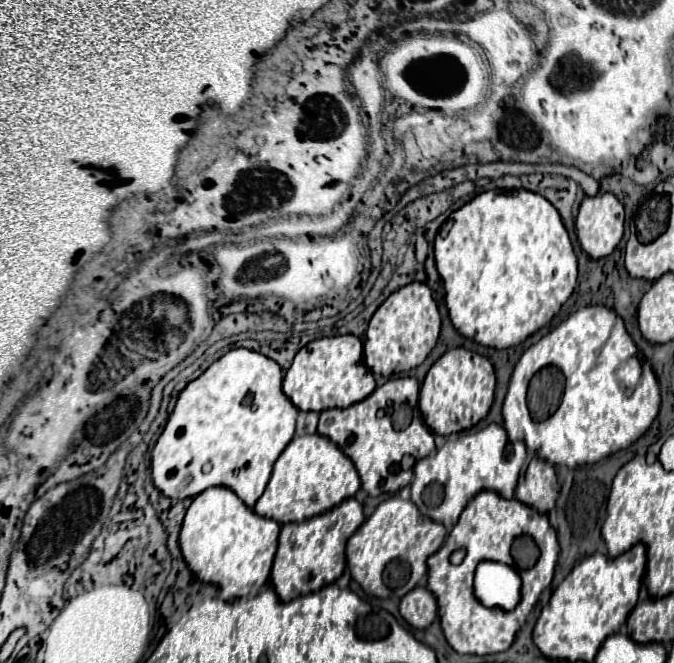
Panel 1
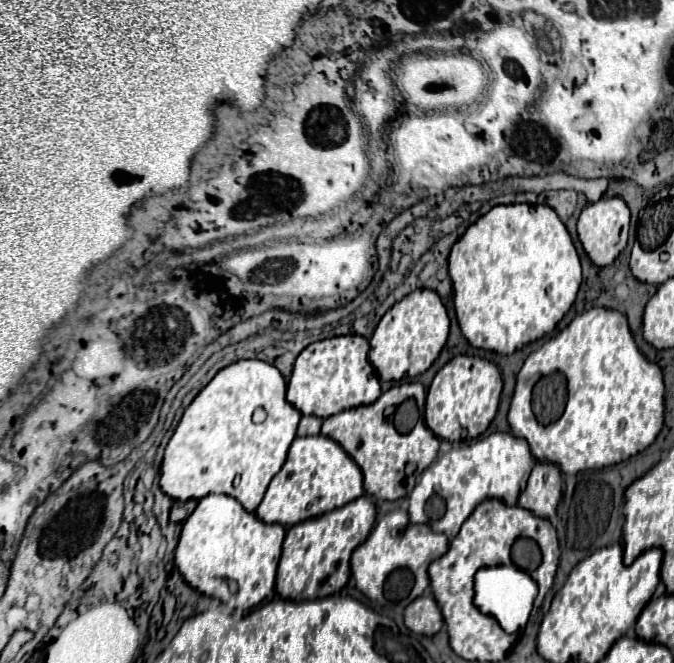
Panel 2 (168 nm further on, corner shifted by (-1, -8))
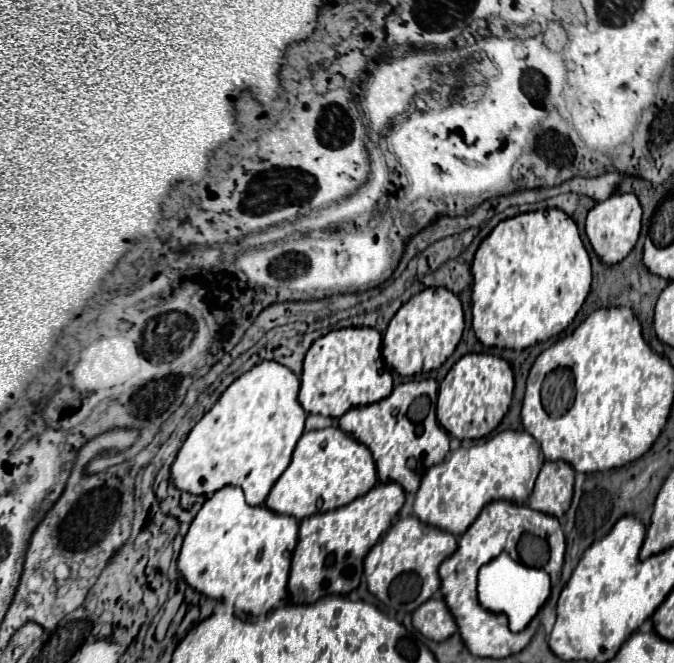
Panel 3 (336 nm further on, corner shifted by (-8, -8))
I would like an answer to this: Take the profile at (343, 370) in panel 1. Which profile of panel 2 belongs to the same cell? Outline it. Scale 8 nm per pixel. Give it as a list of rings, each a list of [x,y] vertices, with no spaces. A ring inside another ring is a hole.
[[[359,334],[333,336],[309,344],[295,360],[287,386],[287,400],[301,414],[313,414],[319,418],[329,418],[343,410],[375,402],[381,394],[381,384],[367,354],[369,342]]]

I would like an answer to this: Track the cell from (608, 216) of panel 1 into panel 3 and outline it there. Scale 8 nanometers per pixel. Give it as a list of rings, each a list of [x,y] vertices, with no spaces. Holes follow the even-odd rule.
[[[612,194],[608,200],[598,202],[586,216],[586,236],[594,248],[594,252],[606,262],[616,264],[624,260],[634,248],[640,234],[642,208],[634,194]]]

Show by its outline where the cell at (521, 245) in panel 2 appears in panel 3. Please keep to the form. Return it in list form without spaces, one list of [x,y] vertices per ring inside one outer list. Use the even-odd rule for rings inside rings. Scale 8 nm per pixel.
[[[536,210],[506,218],[482,240],[472,260],[472,328],[486,346],[524,350],[560,334],[582,308],[592,282],[590,258],[574,220],[558,210]]]

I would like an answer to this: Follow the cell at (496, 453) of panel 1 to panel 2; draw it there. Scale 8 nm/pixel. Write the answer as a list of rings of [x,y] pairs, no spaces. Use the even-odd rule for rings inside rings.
[[[493,432],[487,437],[474,439],[472,444],[454,442],[452,446],[421,474],[417,486],[409,494],[409,522],[423,524],[425,514],[425,524],[433,532],[443,532],[449,538],[457,536],[461,524],[469,518],[475,506],[487,498],[497,498],[507,506],[515,506],[521,483],[535,464],[529,444],[509,432]]]

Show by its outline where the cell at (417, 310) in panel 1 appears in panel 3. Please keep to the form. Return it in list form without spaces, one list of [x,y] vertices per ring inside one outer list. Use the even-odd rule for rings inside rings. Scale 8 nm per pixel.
[[[426,288],[410,298],[390,320],[388,330],[382,338],[384,362],[400,376],[426,374],[440,368],[446,358],[454,352],[464,332],[462,304],[446,288]]]

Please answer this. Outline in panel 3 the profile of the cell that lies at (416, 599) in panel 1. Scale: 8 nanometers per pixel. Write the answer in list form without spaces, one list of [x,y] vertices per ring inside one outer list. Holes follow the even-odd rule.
[[[430,598],[412,614],[412,624],[426,636],[436,642],[446,640],[456,632],[456,622],[442,598]]]

